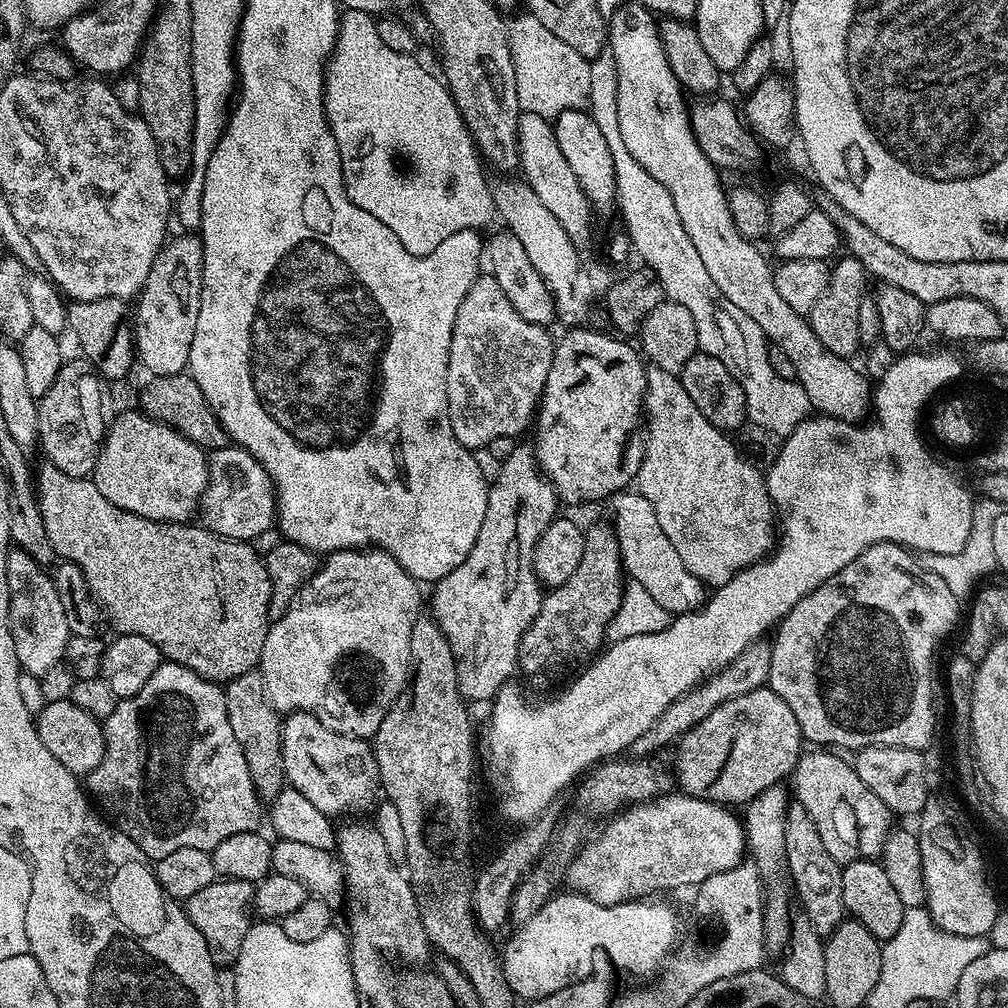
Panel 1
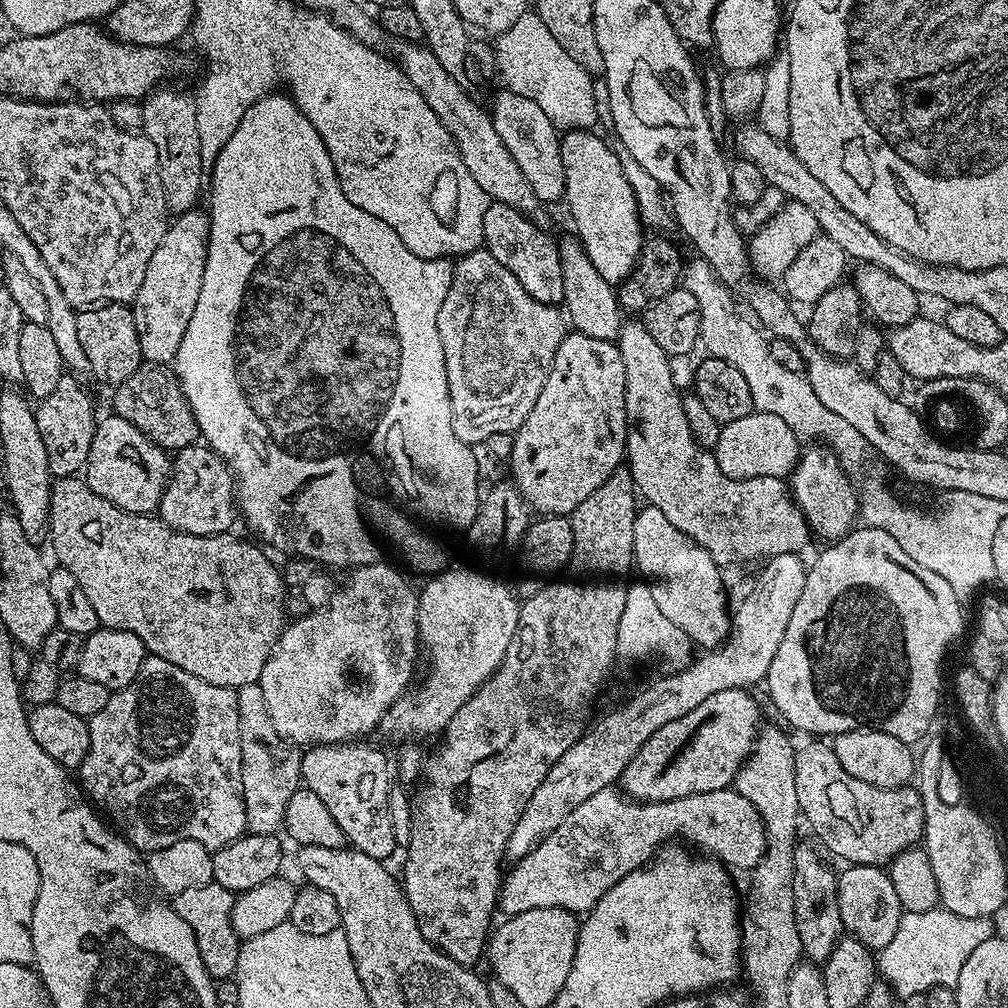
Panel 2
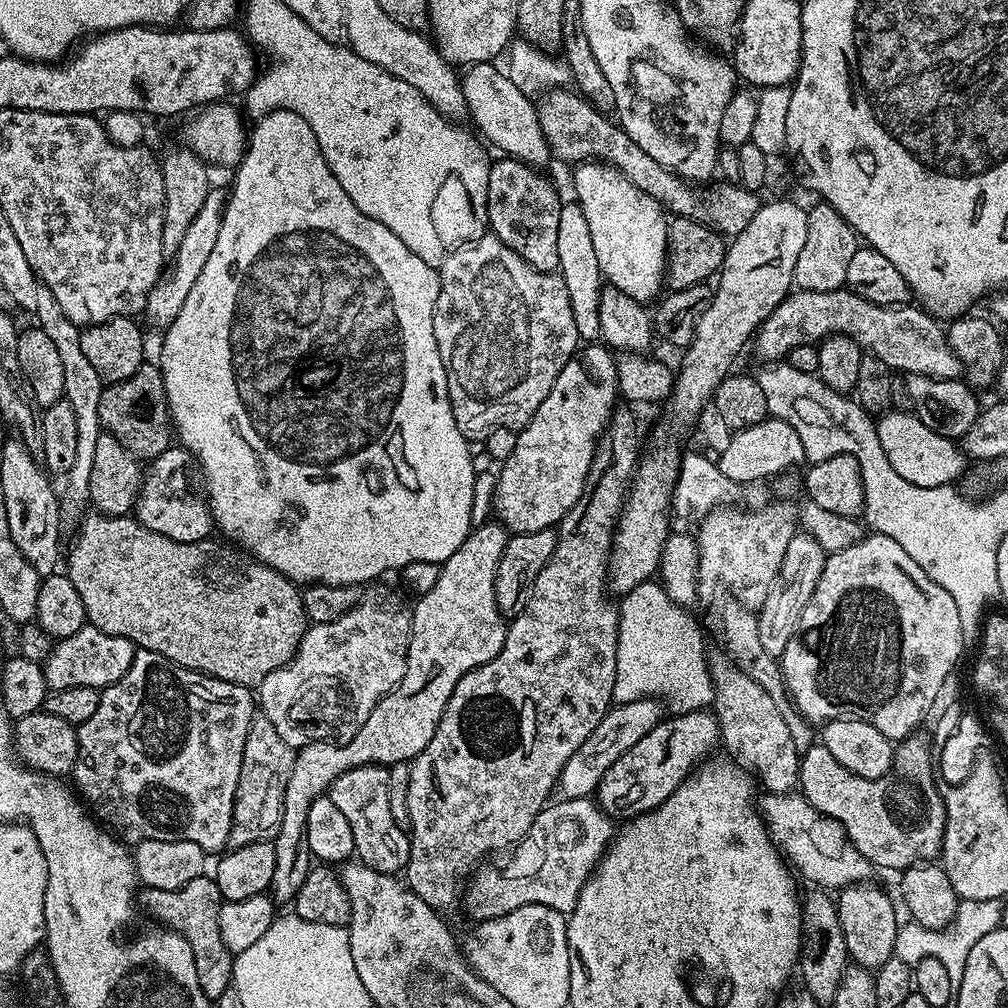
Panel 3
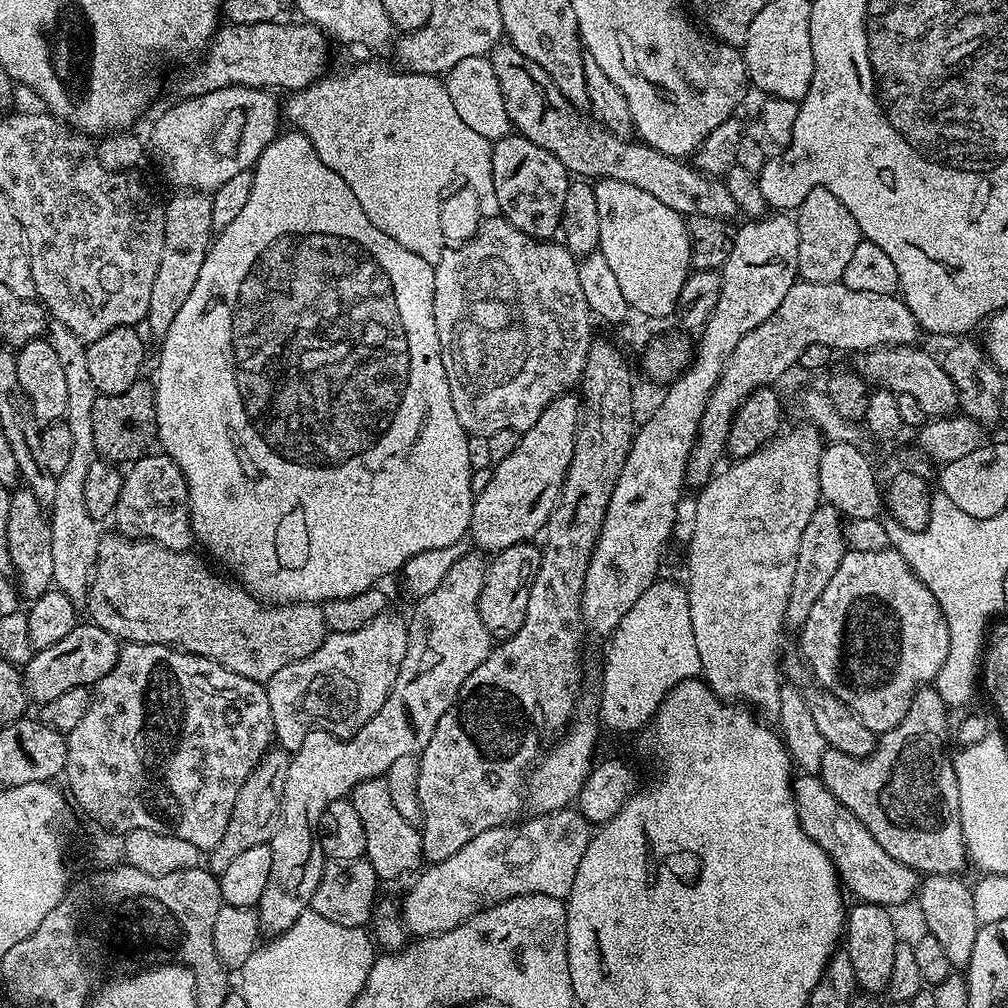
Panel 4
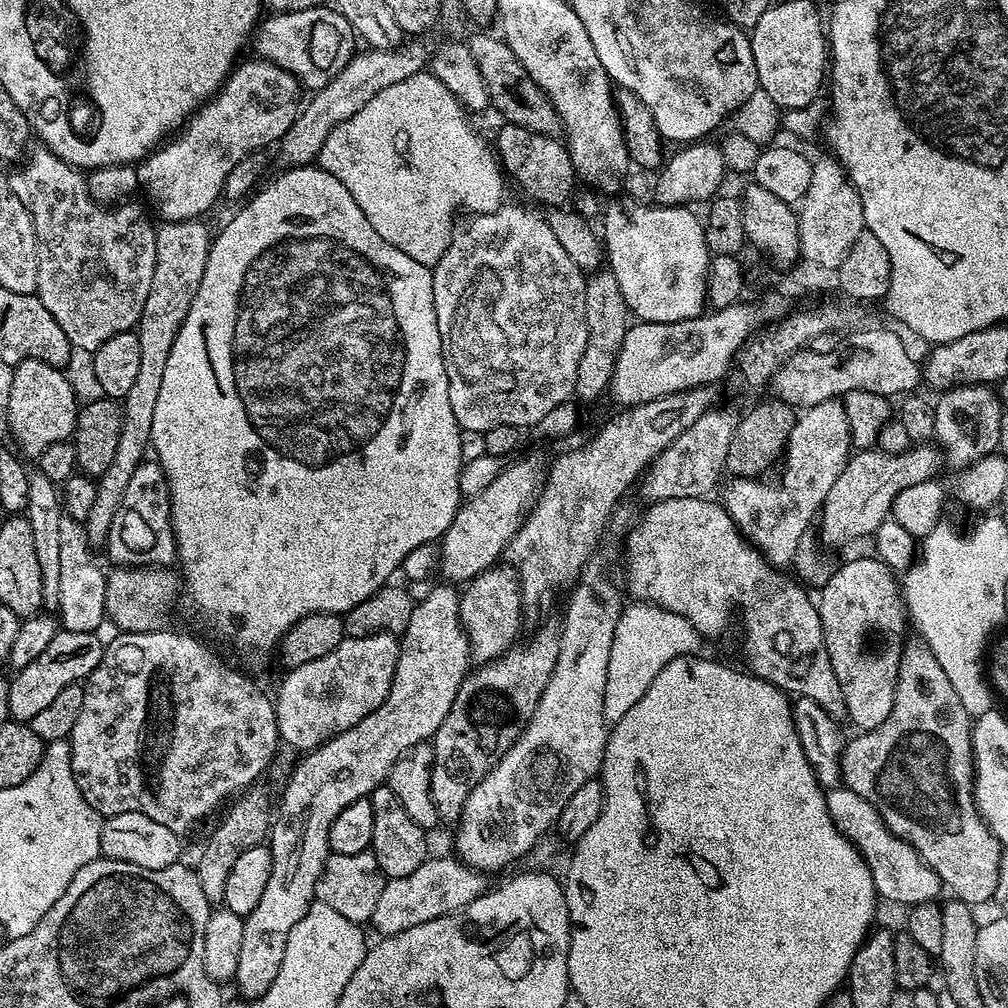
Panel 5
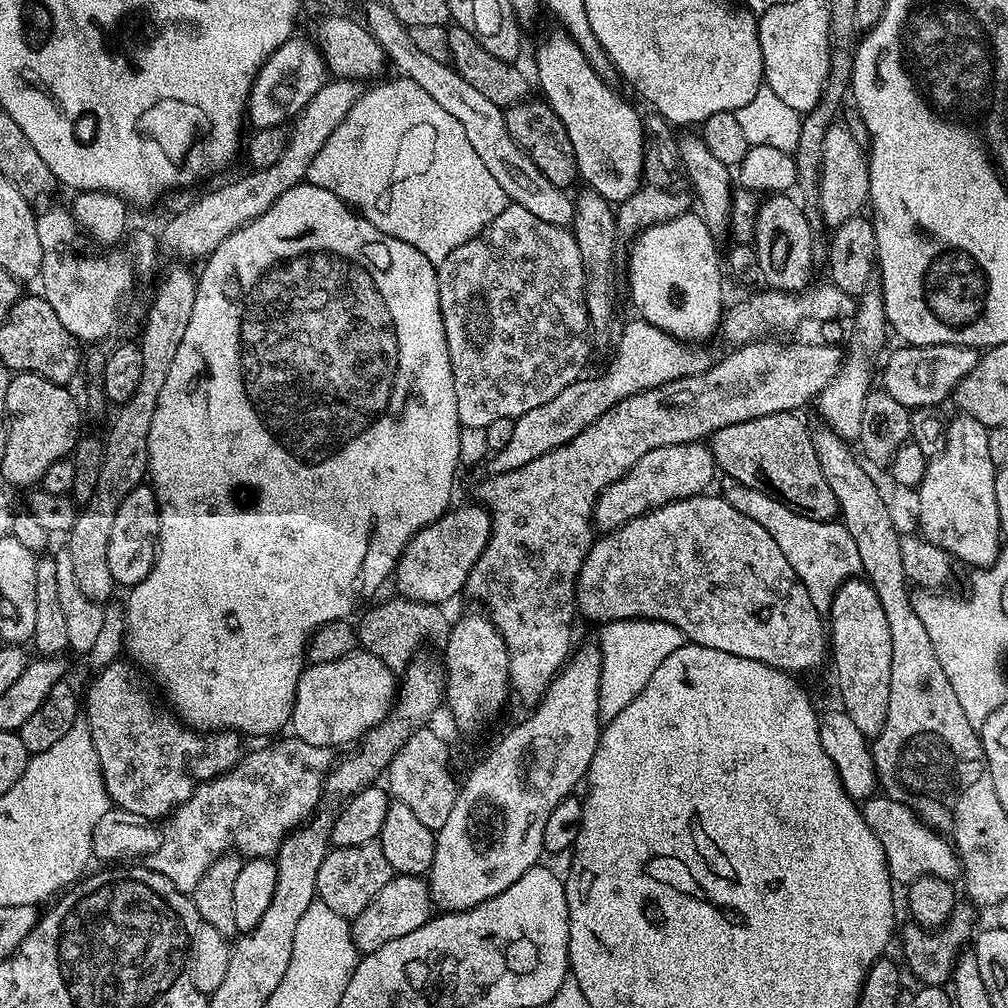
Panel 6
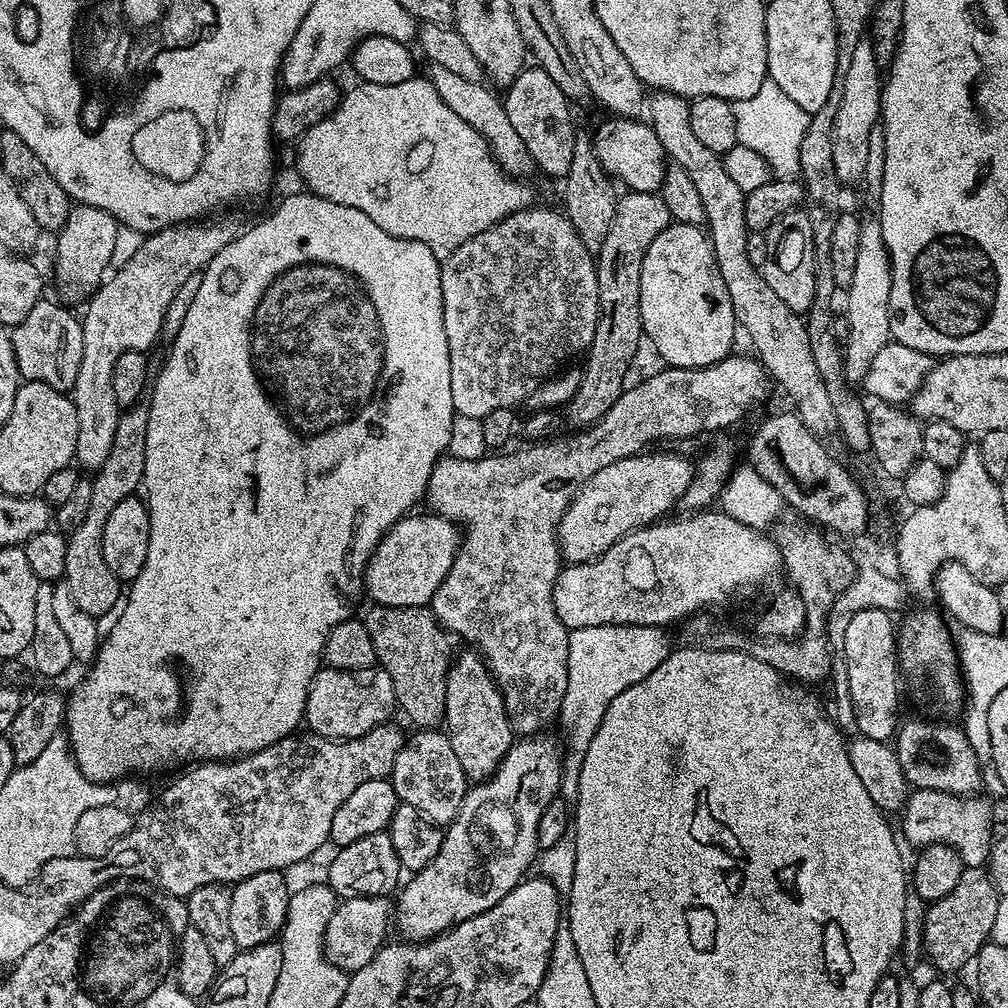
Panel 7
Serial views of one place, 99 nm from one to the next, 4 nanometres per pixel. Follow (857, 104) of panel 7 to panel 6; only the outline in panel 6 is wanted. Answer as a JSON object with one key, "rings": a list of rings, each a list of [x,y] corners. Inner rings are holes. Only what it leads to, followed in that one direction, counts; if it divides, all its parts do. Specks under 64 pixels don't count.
{"rings":[[[833,122],[826,130],[825,142],[822,144],[822,162],[818,207],[829,229],[835,230],[852,216],[859,216],[869,203],[870,174],[865,149],[854,142],[843,123]]]}

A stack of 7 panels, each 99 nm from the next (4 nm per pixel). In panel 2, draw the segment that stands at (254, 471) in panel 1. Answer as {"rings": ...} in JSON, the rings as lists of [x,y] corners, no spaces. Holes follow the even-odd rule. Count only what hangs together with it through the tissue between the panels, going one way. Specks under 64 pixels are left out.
{"rings":[[[197,442],[177,451],[170,468],[168,484],[160,499],[158,516],[175,532],[185,532],[195,536],[231,533],[232,523],[238,520],[238,505],[236,485],[228,463],[203,442]]]}

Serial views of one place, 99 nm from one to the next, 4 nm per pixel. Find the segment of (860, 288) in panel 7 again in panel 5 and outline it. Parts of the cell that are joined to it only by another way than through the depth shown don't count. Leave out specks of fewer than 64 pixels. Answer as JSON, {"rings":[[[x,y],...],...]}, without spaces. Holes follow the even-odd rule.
{"rings":[[[839,399],[818,402],[812,408],[803,409],[790,430],[782,457],[784,473],[780,476],[780,484],[771,484],[768,478],[751,476],[731,481],[733,484],[722,497],[724,509],[744,539],[758,549],[769,565],[791,565],[795,561],[796,553],[803,545],[800,543],[804,540],[804,531],[811,524],[813,527],[824,507],[826,494],[830,494],[830,486],[838,482],[838,474],[842,474],[853,451],[850,422],[846,422],[843,403]]]}

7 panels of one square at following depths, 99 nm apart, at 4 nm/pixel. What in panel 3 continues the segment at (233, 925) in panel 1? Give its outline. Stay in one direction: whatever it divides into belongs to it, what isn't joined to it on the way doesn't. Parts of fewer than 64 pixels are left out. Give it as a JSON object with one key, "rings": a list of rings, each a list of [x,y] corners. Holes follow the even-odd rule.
{"rings":[[[202,875],[194,878],[194,882],[186,882],[186,886],[178,890],[144,888],[138,900],[142,908],[156,919],[153,921],[166,922],[167,927],[190,942],[190,950],[194,950],[194,962],[198,966],[198,986],[202,986],[202,994],[206,994],[208,1000],[215,1002],[227,988],[232,987],[234,954],[226,950],[222,942],[222,930],[218,930],[222,897],[215,879]]]}

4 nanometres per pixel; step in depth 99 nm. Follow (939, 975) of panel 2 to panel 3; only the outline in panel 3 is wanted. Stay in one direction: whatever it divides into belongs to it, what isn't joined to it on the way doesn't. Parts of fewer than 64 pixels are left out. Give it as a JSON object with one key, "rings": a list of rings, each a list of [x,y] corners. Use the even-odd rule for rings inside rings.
{"rings":[[[998,899],[960,900],[958,912],[947,928],[926,929],[917,922],[897,927],[894,956],[911,966],[922,962],[922,958],[938,958],[938,962],[946,966],[946,974],[950,974],[950,982],[960,980],[962,970],[966,970],[966,958],[970,958],[970,950],[974,950],[974,946],[983,935],[1001,927],[1004,907],[1003,901]]]}

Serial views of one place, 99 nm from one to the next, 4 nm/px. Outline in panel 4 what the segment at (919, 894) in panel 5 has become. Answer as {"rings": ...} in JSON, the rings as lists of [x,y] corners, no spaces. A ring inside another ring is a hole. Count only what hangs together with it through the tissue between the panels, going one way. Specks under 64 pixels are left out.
{"rings":[[[800,774],[792,781],[792,792],[796,796],[796,806],[800,809],[800,825],[804,833],[832,860],[832,865],[840,876],[841,885],[849,893],[856,895],[857,901],[866,904],[881,904],[890,909],[899,903],[913,899],[917,895],[918,873],[916,869],[890,858],[878,842],[874,842],[874,834],[858,822],[858,818],[826,786],[819,775]]]}

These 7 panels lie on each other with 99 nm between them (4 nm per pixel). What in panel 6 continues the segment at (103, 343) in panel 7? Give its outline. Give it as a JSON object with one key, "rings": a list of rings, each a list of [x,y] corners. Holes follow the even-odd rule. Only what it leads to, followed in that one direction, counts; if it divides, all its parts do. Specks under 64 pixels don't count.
{"rings":[[[329,79],[328,83],[322,86],[322,90],[318,90],[318,94],[314,94],[314,98],[310,98],[310,102],[306,102],[306,106],[291,121],[288,144],[278,162],[274,162],[274,166],[266,166],[266,170],[249,171],[249,176],[240,176],[221,188],[210,189],[189,208],[178,213],[164,229],[159,229],[159,247],[176,256],[172,258],[179,258],[184,262],[196,259],[199,261],[218,250],[218,246],[222,246],[222,242],[226,242],[226,238],[230,238],[234,230],[266,214],[266,210],[270,210],[270,206],[274,206],[274,202],[278,202],[278,198],[282,198],[286,190],[290,190],[307,177],[310,162],[314,162],[318,150],[344,120],[350,106],[358,102],[361,91],[361,85],[355,80]]]}

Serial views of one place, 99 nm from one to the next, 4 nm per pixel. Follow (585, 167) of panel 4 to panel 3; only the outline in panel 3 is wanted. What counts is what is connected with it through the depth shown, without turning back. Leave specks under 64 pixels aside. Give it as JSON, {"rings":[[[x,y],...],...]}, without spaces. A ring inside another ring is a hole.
{"rings":[[[549,91],[539,101],[536,114],[548,143],[549,153],[555,159],[557,156],[569,166],[585,162],[613,164],[622,174],[626,174],[626,178],[630,178],[630,182],[634,182],[634,186],[638,186],[638,190],[642,190],[642,194],[650,194],[650,198],[654,198],[654,202],[658,202],[672,216],[688,216],[691,220],[701,220],[721,236],[731,238],[742,234],[742,230],[750,226],[754,214],[758,214],[762,200],[757,193],[746,190],[739,182],[713,183],[708,186],[713,188],[699,192],[696,189],[699,187],[666,170],[666,166],[654,162],[654,158],[650,158],[650,154],[646,154],[646,150],[642,150],[642,146],[638,146],[634,138],[627,136],[623,128],[593,108],[575,91]]]}

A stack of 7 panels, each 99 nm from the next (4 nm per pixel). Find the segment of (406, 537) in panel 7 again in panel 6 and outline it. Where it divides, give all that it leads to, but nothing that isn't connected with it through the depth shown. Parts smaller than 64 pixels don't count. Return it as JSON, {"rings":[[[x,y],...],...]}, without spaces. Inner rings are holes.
{"rings":[[[479,503],[464,504],[461,508],[449,507],[443,516],[434,523],[420,528],[410,538],[404,548],[404,555],[396,562],[394,581],[401,597],[405,600],[417,600],[427,604],[443,605],[444,600],[452,600],[456,595],[464,592],[464,584],[470,578],[470,570],[474,570],[474,562],[478,562],[480,555],[486,550],[486,542],[492,536],[492,516],[488,509]]]}

